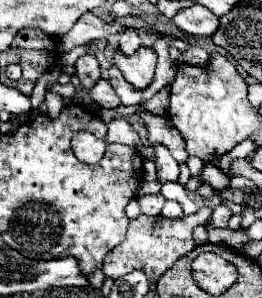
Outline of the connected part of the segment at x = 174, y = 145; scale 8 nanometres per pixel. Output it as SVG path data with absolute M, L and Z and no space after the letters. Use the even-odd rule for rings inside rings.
M144 113L142 115L146 127L148 127L148 139L150 139L150 145L154 143L162 143L164 147L168 147L170 155L178 161L178 163L184 163L188 153L186 153L186 147L184 147L184 139L180 137L178 129L170 123L168 117L158 117L158 115L150 115L150 113Z

